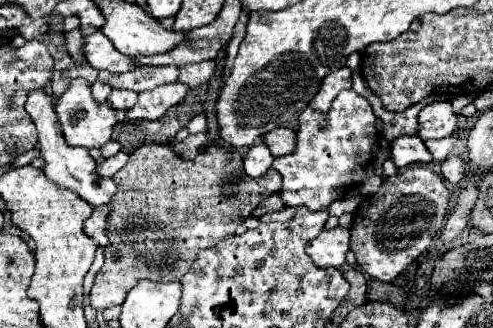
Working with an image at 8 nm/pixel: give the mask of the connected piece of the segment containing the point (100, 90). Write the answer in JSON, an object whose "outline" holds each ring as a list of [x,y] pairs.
{"outline":[[[95,82],[91,86],[91,90],[93,90],[93,98],[95,98],[97,104],[105,104],[107,98],[109,98],[109,94],[111,94],[111,88],[105,86],[105,84],[101,84],[101,82]]]}

